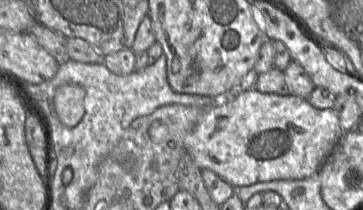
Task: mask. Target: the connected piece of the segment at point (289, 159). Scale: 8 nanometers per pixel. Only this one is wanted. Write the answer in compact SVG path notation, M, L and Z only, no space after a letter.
M251 88L234 97L223 98L208 108L193 130L185 137L184 146L186 153L189 154L194 163L200 169L209 169L226 181L234 188L249 186L258 182L273 180L302 180L318 172L325 160L332 153L337 142L340 140L344 130L342 129L338 115L333 108L318 109L313 107L307 99L295 95L281 96L277 94L261 93L255 88Z

